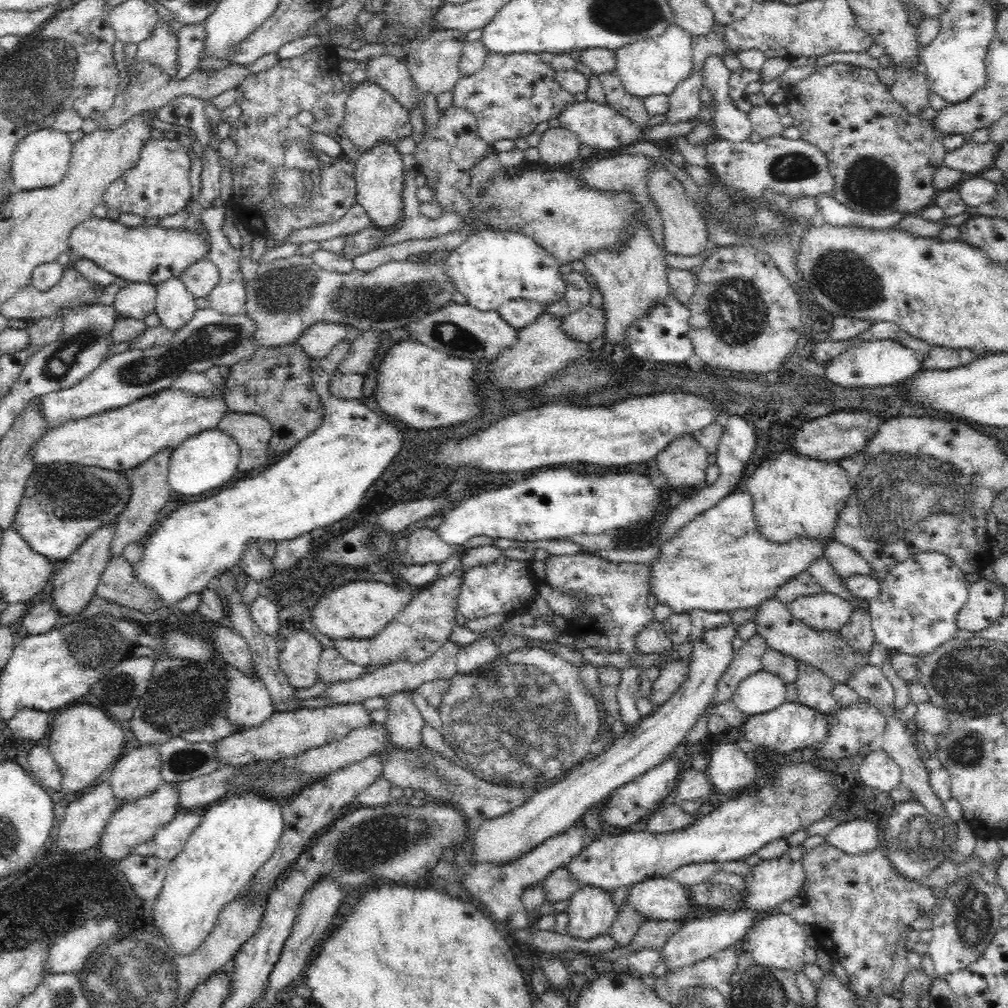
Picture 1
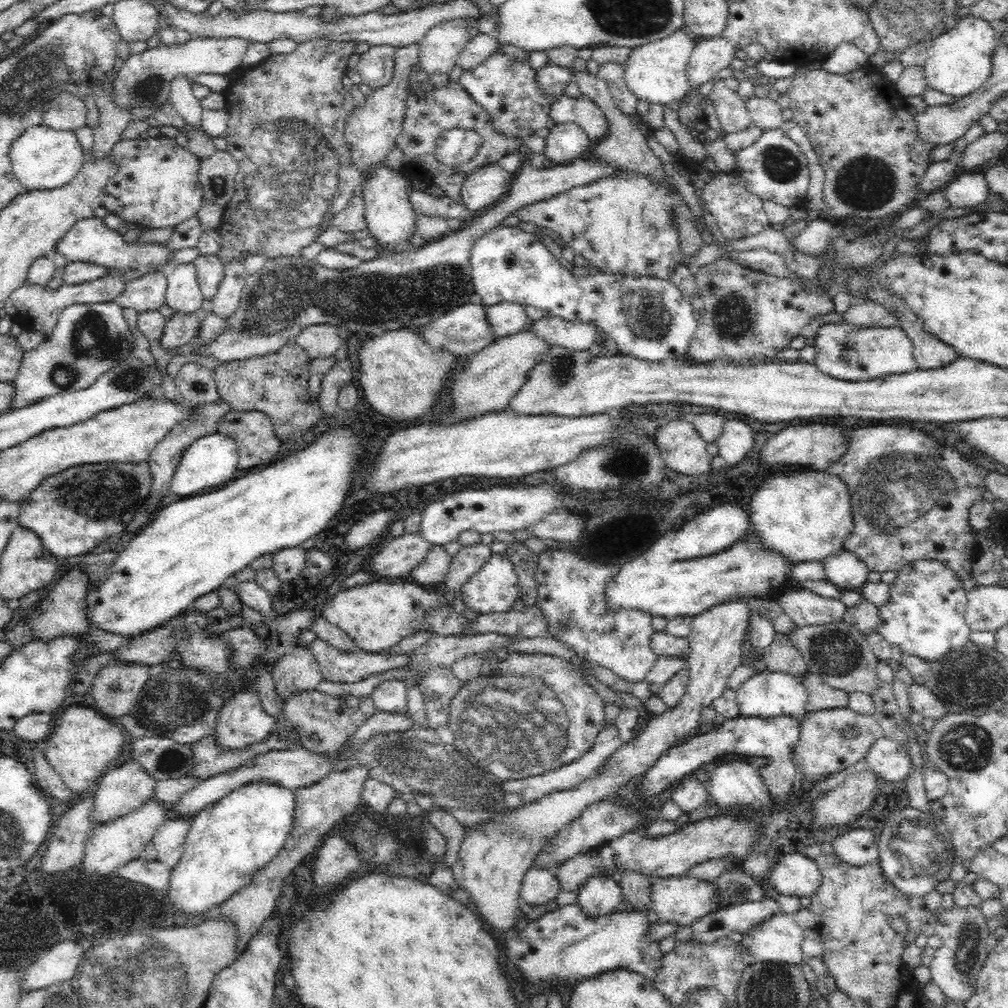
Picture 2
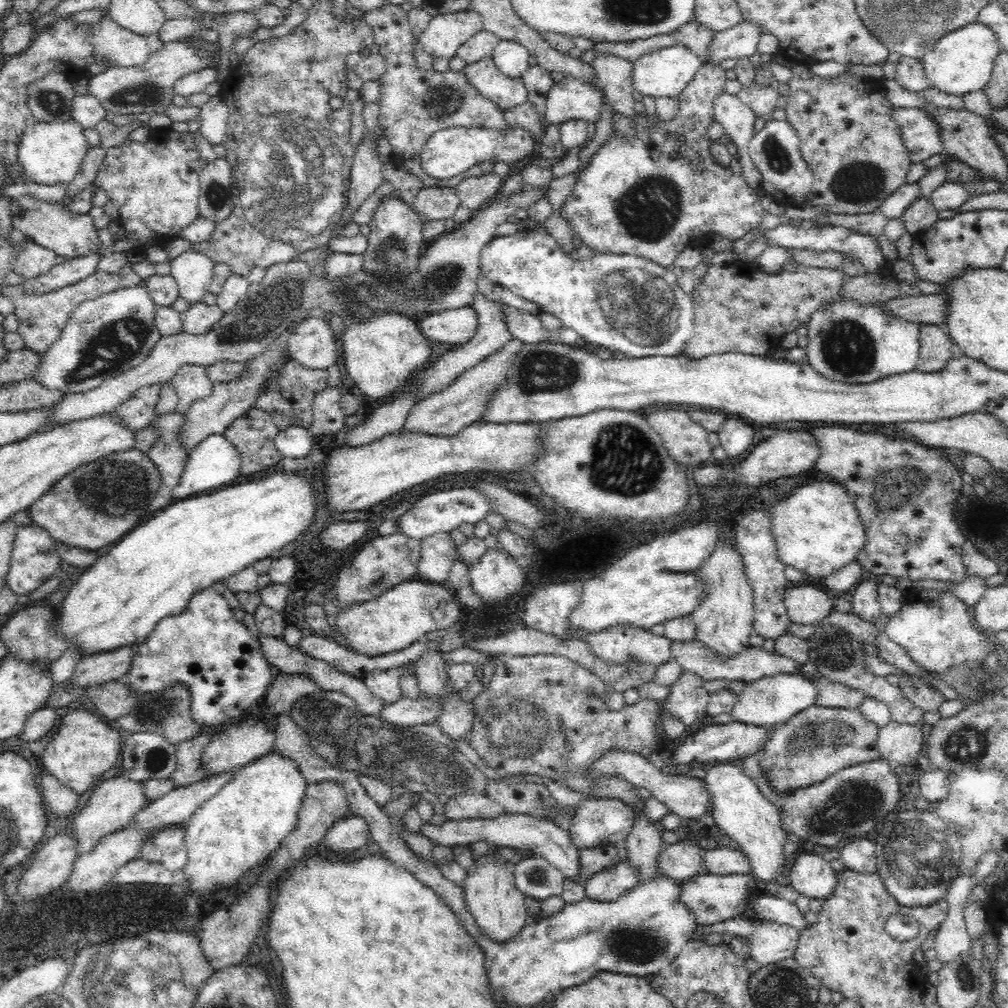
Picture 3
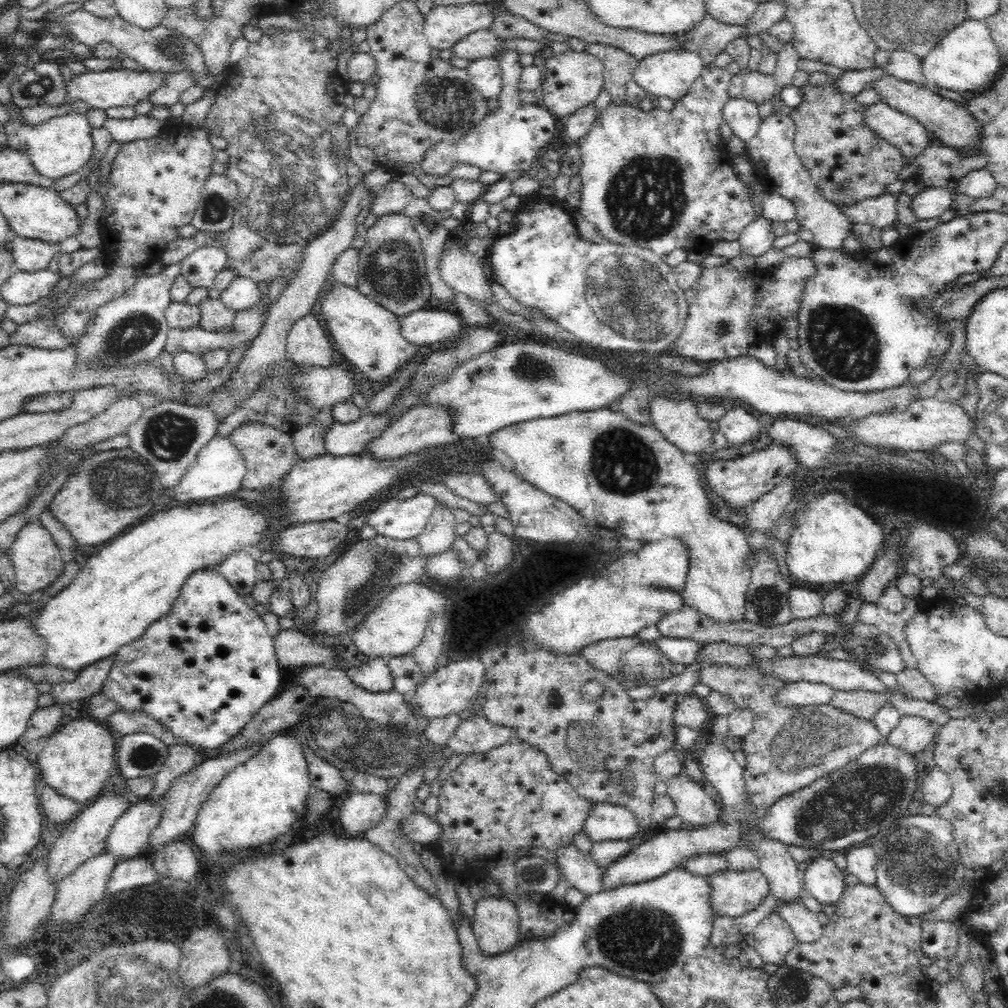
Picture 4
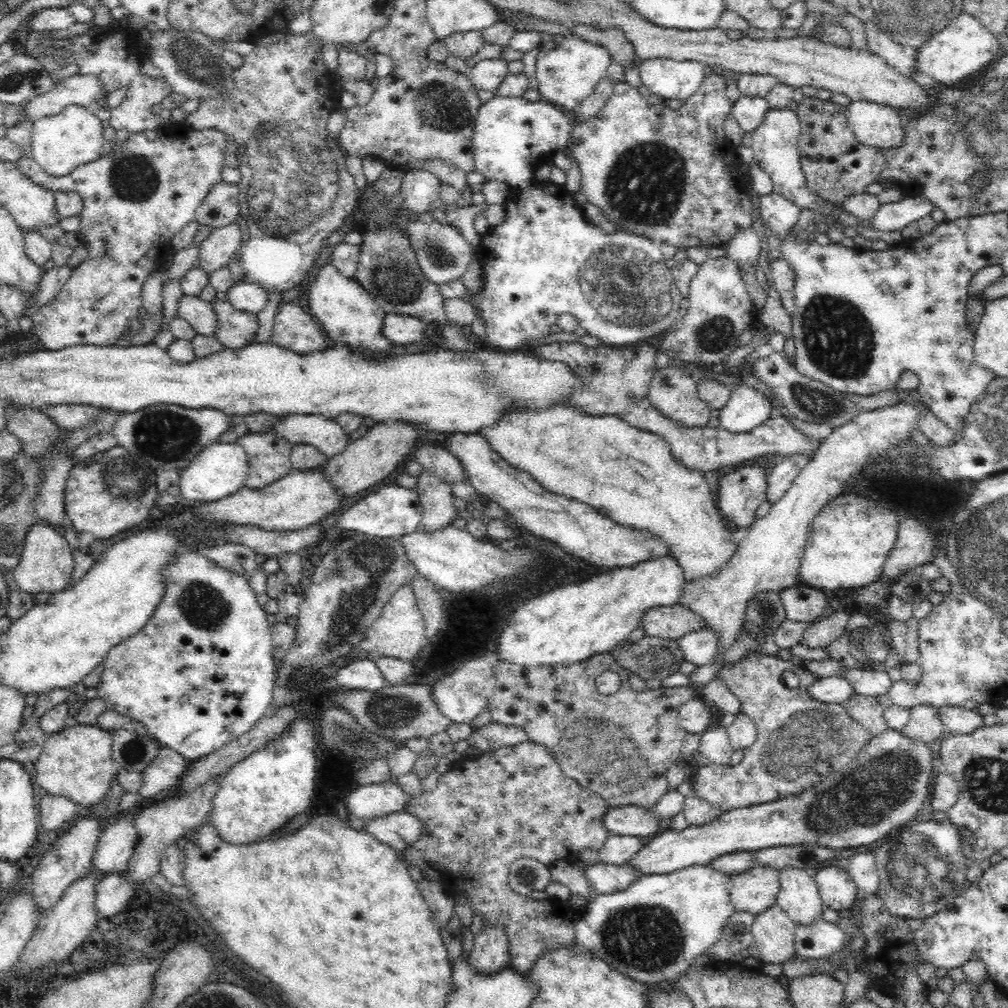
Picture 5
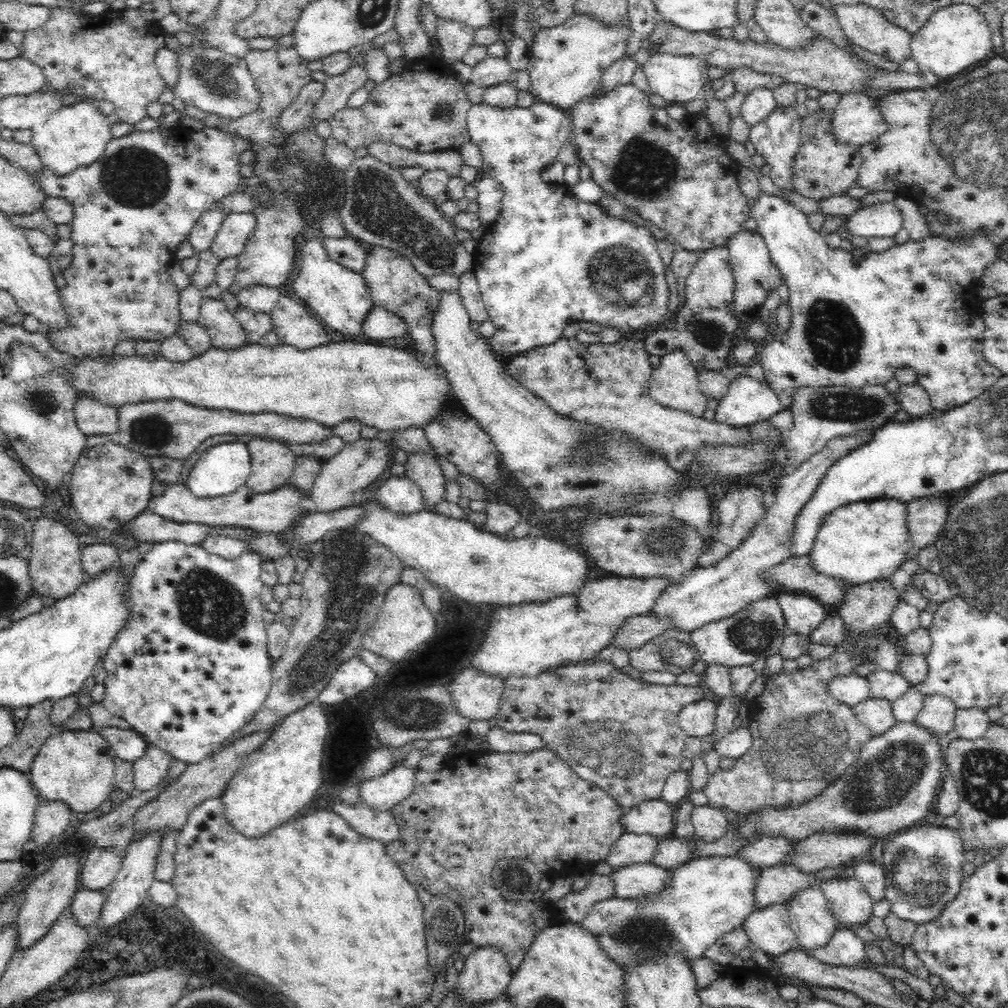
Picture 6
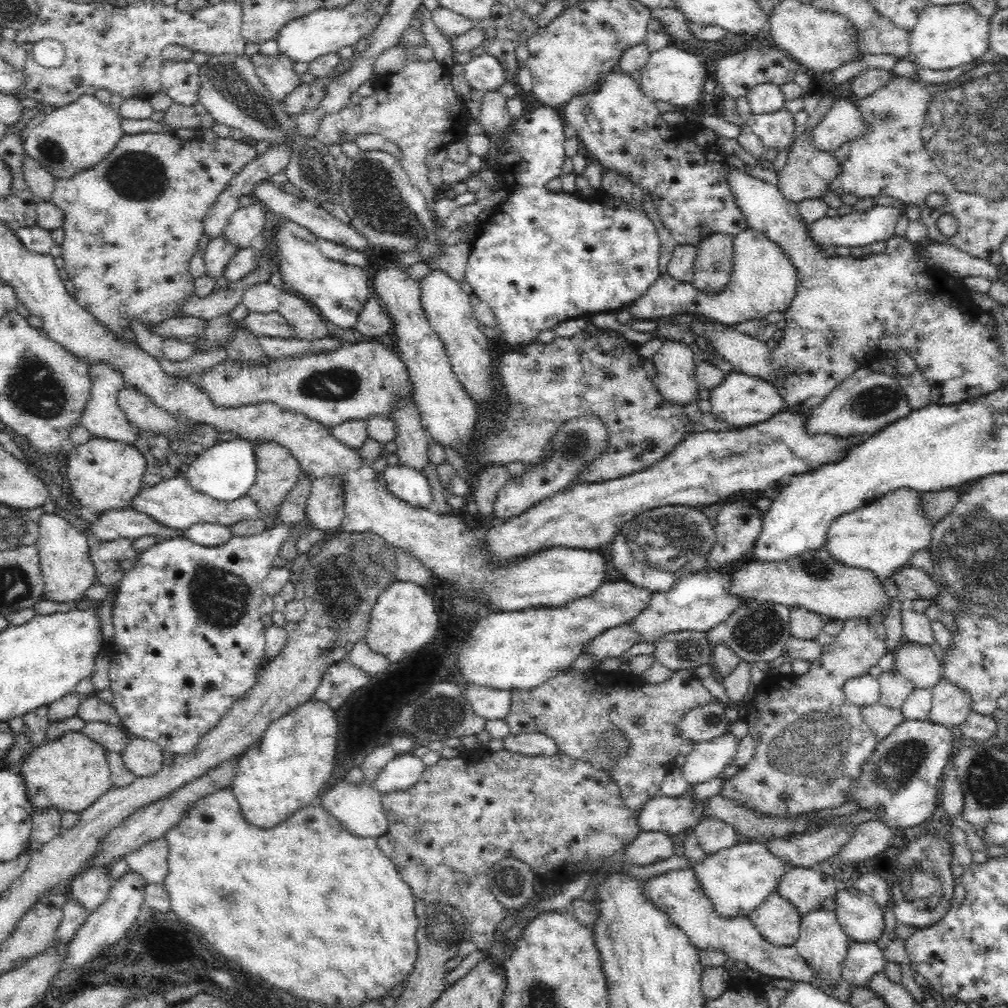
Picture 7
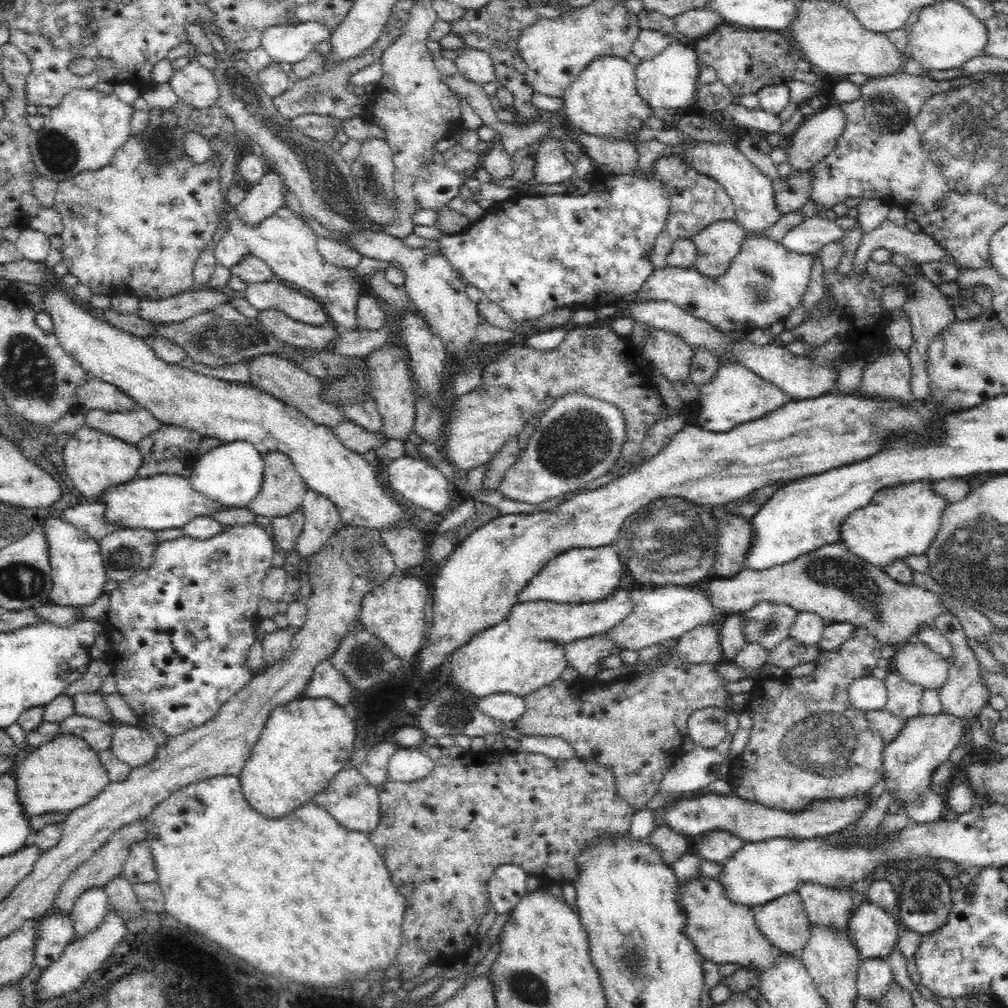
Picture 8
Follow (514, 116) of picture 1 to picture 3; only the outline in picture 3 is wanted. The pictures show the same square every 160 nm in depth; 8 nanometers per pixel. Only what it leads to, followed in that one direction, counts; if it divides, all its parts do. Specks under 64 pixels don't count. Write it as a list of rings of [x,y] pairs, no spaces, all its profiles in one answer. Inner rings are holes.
[[[492,56],[467,64],[463,73],[470,85],[503,113],[528,102],[528,91],[521,77],[510,78],[502,74]]]

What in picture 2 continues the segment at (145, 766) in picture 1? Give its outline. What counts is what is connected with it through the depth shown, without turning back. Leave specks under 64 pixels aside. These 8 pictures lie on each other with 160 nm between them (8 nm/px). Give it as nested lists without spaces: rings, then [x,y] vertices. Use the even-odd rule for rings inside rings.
[[[124,757],[109,767],[108,771],[98,781],[99,787],[93,795],[95,801],[91,814],[88,815],[91,824],[94,826],[116,820],[118,817],[125,817],[128,812],[142,806],[146,800],[153,798],[157,783],[157,780],[150,776],[137,760],[133,760],[131,757]]]

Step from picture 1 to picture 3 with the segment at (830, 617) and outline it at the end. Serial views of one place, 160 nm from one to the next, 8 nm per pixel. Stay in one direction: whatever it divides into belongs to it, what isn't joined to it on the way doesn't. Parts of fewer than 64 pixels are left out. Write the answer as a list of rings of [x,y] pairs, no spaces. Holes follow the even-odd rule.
[[[795,585],[787,589],[783,602],[791,625],[798,623],[816,626],[835,611],[828,592],[814,586]]]

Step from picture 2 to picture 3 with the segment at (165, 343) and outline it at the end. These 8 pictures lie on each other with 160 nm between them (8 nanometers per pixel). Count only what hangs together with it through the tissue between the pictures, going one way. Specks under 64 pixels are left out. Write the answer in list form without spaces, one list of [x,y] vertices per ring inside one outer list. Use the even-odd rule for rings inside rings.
[[[203,301],[190,305],[180,316],[182,317],[180,332],[190,335],[204,334],[222,318],[222,315],[218,305],[208,305]]]

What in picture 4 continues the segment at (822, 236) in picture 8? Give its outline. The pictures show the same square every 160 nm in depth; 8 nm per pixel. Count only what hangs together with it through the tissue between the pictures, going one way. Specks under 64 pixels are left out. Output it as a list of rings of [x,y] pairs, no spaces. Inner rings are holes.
[[[930,186],[912,199],[912,212],[920,219],[930,219],[951,209],[954,200],[951,189]]]

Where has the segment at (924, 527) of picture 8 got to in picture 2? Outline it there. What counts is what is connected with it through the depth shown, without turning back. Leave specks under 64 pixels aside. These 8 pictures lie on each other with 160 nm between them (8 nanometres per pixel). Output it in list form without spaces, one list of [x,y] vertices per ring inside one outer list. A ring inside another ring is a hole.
[[[780,470],[779,474],[762,481],[758,490],[755,490],[750,501],[749,522],[751,532],[760,537],[763,545],[780,553],[788,561],[794,564],[806,560],[823,561],[826,556],[844,549],[845,539],[853,530],[851,495],[842,479],[826,471]]]

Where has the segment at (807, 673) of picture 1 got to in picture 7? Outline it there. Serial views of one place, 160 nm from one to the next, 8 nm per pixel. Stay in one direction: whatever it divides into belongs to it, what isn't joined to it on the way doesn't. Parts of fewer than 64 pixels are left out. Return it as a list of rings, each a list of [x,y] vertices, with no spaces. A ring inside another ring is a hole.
[[[879,702],[872,706],[860,707],[863,721],[870,731],[876,736],[877,741],[882,741],[890,732],[905,721],[904,715],[898,708],[891,709]]]

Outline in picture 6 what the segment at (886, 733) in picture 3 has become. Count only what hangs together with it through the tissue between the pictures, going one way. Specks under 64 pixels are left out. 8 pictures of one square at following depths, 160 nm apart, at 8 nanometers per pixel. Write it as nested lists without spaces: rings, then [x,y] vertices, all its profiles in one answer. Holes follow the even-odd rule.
[[[926,695],[914,723],[940,737],[953,729],[953,718],[957,709],[957,706],[945,695]]]

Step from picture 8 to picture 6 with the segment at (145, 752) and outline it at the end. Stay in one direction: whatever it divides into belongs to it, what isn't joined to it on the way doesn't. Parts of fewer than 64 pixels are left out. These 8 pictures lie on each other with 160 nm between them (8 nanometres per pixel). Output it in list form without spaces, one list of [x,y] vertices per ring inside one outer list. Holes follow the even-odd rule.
[[[148,746],[146,754],[132,762],[135,774],[134,792],[143,793],[158,786],[167,776],[172,758],[165,750]]]

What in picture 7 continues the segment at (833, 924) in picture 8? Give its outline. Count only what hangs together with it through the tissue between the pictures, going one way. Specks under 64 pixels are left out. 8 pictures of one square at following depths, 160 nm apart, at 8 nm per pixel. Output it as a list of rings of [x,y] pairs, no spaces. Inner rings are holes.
[[[790,867],[777,884],[776,893],[790,901],[800,917],[818,909],[834,910],[835,879],[816,867]]]

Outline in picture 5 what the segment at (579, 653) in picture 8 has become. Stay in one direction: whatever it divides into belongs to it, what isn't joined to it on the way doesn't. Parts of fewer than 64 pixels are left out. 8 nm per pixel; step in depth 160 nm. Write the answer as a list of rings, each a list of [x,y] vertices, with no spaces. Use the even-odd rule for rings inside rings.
[[[679,604],[651,608],[643,616],[640,626],[648,636],[672,640],[708,628],[702,617]]]

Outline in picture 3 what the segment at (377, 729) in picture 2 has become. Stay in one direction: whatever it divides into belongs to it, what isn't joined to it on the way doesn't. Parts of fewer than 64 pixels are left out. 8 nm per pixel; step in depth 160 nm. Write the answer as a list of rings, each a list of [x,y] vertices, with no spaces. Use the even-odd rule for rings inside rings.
[[[422,694],[416,700],[402,697],[398,702],[384,704],[378,718],[398,726],[428,724],[438,716],[438,706],[438,699],[428,699]]]

